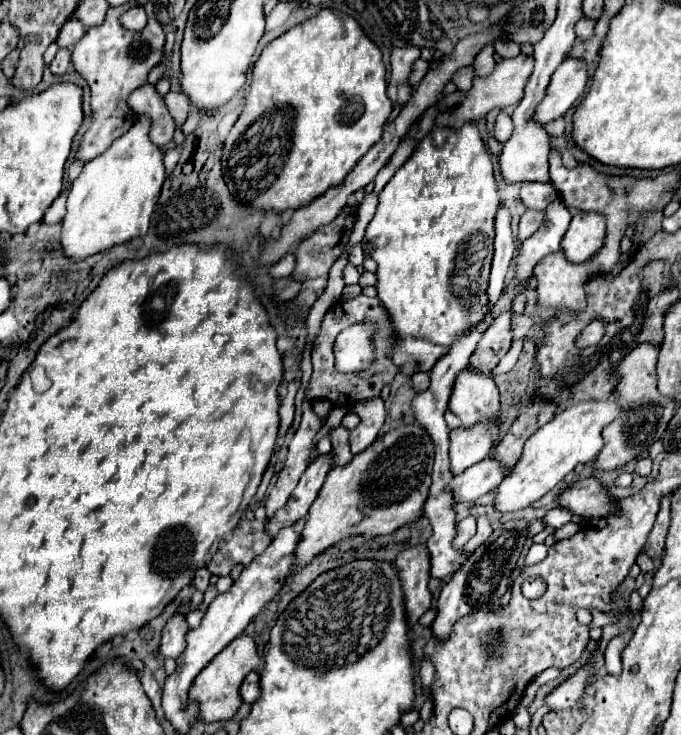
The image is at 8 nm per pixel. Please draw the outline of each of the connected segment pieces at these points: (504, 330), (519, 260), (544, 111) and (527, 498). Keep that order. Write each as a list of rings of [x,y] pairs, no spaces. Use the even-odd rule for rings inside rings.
[[[504,312],[498,318],[494,318],[492,326],[484,332],[484,338],[480,338],[480,346],[476,346],[476,352],[470,358],[468,366],[470,370],[490,372],[510,350],[510,338],[512,338],[510,316],[512,312]]]
[[[556,198],[556,202],[552,202],[552,206],[544,210],[542,226],[522,242],[520,252],[516,256],[514,278],[512,278],[516,288],[528,284],[528,280],[532,278],[532,270],[536,262],[540,262],[540,258],[560,250],[560,240],[566,234],[570,220],[572,214],[564,206],[564,202],[560,202],[560,198]]]
[[[576,58],[564,60],[552,74],[546,96],[534,110],[534,120],[546,126],[548,122],[562,118],[568,108],[584,94],[586,82],[586,62]]]
[[[610,394],[608,400],[580,402],[566,408],[564,412],[558,412],[546,426],[542,426],[536,434],[532,434],[532,438],[528,438],[520,460],[510,468],[504,482],[500,482],[500,486],[496,488],[494,508],[502,514],[528,508],[536,500],[546,496],[578,464],[592,462],[604,444],[600,436],[602,428],[610,424],[620,414],[620,410],[622,408],[618,406],[614,394]]]

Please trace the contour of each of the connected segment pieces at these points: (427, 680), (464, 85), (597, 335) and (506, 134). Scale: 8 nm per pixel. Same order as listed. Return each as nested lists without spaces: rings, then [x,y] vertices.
[[[422,660],[420,678],[422,678],[422,688],[424,688],[426,696],[428,696],[428,698],[432,698],[432,694],[430,694],[430,686],[428,686],[428,684],[432,684],[432,682],[434,682],[434,668],[432,668],[432,664],[430,664],[430,662],[426,662],[426,660]]]
[[[466,66],[466,68],[460,68],[454,76],[452,76],[452,82],[456,84],[458,90],[470,90],[472,86],[472,78],[474,78],[474,68],[472,66]]]
[[[594,320],[594,322],[590,322],[590,324],[584,328],[584,332],[582,332],[582,336],[578,338],[576,344],[578,344],[580,348],[584,348],[584,346],[594,346],[594,344],[600,342],[602,336],[604,336],[604,322]]]
[[[500,112],[496,116],[496,122],[494,122],[494,130],[492,130],[492,136],[494,140],[498,140],[500,144],[504,144],[512,134],[512,118],[506,114],[506,112]]]

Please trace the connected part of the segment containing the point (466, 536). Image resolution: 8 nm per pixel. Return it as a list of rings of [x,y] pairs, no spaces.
[[[466,518],[466,520],[461,520],[457,524],[457,530],[459,531],[457,537],[453,542],[455,548],[463,547],[474,534],[476,534],[476,518]]]

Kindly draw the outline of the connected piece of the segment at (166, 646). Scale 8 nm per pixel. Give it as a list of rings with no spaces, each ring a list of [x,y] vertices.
[[[176,614],[166,622],[166,628],[162,632],[162,644],[160,644],[160,652],[166,658],[178,658],[184,648],[186,648],[186,632],[188,632],[188,622],[184,614]]]

